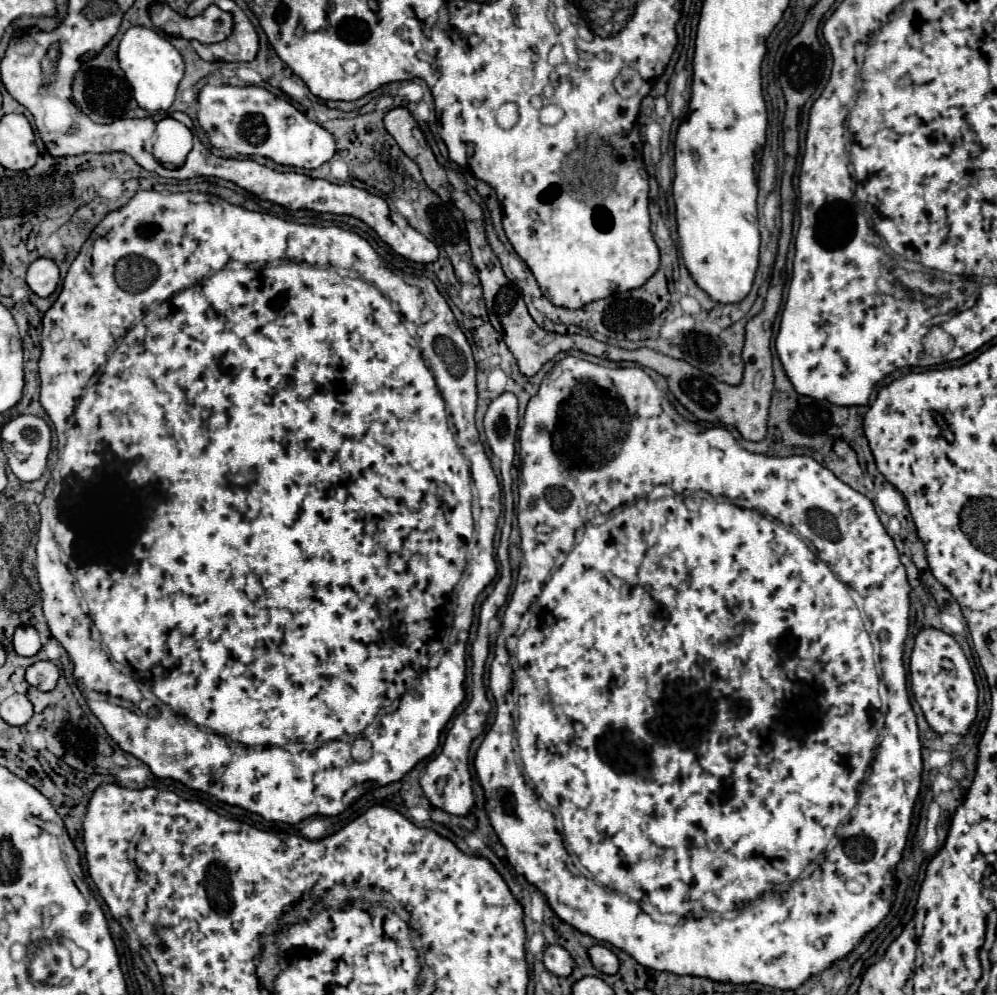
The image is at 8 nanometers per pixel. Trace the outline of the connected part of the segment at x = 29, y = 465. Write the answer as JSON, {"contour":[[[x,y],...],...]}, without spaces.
{"contour":[[[18,416],[2,428],[2,450],[8,458],[10,470],[22,482],[38,480],[48,462],[52,432],[38,416]]]}

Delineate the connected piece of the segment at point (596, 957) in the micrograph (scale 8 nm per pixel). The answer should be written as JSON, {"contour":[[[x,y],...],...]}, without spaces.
{"contour":[[[596,944],[590,948],[590,960],[596,966],[596,970],[600,970],[602,974],[610,974],[610,976],[616,974],[618,966],[620,966],[616,954],[602,944]]]}

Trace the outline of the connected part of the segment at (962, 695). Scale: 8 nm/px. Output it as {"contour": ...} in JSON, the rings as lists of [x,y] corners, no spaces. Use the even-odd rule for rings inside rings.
{"contour":[[[936,628],[920,630],[910,658],[910,674],[912,674],[912,692],[930,728],[940,736],[946,732],[966,736],[976,718],[978,688],[970,662],[964,656],[960,644],[942,630]]]}

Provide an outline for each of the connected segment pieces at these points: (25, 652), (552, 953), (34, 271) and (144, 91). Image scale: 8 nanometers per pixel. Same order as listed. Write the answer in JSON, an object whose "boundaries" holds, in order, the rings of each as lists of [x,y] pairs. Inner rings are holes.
{"boundaries":[[[[20,626],[14,632],[14,650],[20,656],[34,656],[34,654],[38,654],[40,648],[42,648],[40,636],[32,626]]],[[[554,944],[554,946],[548,946],[544,950],[544,966],[556,976],[568,978],[574,970],[574,960],[562,946]]],[[[38,258],[36,262],[30,264],[28,268],[28,278],[26,278],[30,290],[40,296],[40,298],[48,298],[60,282],[60,274],[58,274],[58,266],[54,264],[54,260],[50,258]]],[[[132,26],[120,40],[118,62],[126,74],[126,80],[132,86],[134,98],[140,108],[156,112],[156,110],[168,110],[172,106],[178,82],[184,76],[184,60],[180,52],[168,42],[168,38],[164,38],[152,28]]]]}

